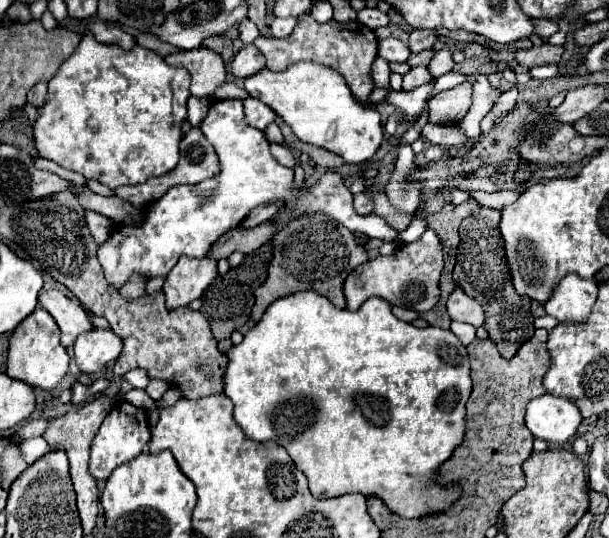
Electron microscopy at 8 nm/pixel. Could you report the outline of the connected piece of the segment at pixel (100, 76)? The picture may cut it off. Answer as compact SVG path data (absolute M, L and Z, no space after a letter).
M86 34L78 48L74 50L74 54L70 56L70 60L66 60L62 64L62 68L58 70L58 74L48 82L48 96L46 96L46 104L38 110L38 118L34 122L34 146L36 146L36 152L40 158L46 158L46 160L52 160L72 172L80 172L84 178L88 180L98 180L100 184L108 186L108 188L118 188L118 186L132 186L132 184L138 184L138 182L146 182L148 178L152 176L162 176L166 172L170 172L172 168L176 168L178 164L178 154L180 154L180 140L184 136L182 132L182 122L186 118L186 100L190 96L188 92L190 88L190 74L186 72L186 68L174 68L174 66L168 66L164 62L164 58L160 58L156 52L148 50L148 48L142 48L142 46L134 46L132 50L122 50L118 46L106 46L106 44L100 44L94 40L94 36Z

